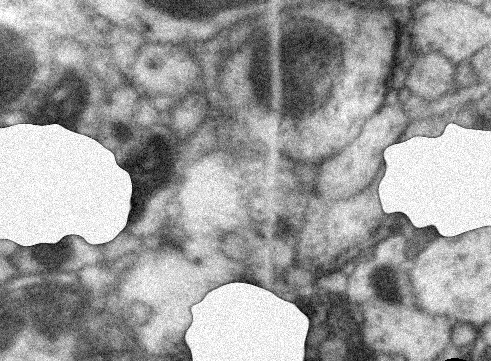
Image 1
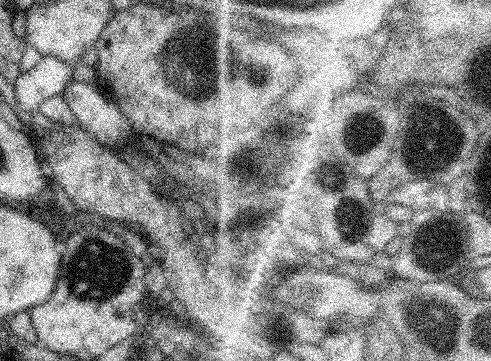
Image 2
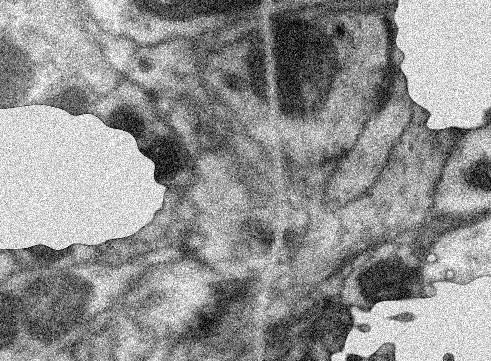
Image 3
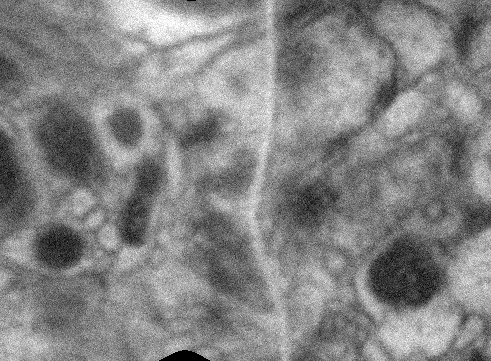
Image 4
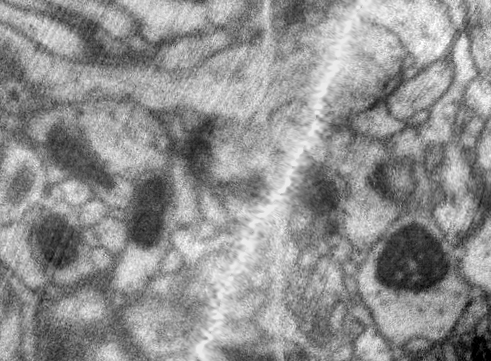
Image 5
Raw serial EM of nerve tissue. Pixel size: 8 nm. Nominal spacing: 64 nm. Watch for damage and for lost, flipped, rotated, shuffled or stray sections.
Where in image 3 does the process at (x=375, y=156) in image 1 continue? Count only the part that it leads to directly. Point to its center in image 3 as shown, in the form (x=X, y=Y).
(x=363, y=169)

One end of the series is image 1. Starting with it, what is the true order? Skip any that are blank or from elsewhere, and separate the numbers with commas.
1, 3, 2, 4, 5

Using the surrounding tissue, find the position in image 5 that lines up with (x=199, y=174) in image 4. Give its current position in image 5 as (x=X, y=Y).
(x=210, y=180)

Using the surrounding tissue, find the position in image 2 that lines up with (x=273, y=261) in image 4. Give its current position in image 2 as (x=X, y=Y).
(x=214, y=254)

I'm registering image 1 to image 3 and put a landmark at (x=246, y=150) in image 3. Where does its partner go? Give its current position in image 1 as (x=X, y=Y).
(x=241, y=153)

